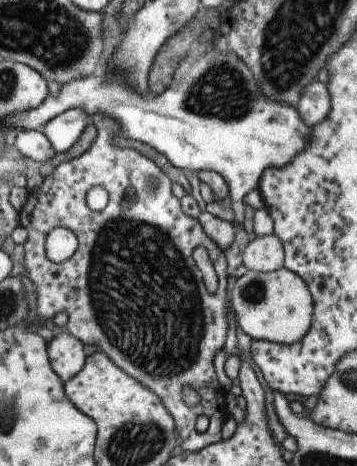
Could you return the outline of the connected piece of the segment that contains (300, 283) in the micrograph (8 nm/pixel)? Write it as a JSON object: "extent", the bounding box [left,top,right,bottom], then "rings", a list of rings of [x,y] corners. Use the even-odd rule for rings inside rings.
{"extent":[230,266,313,344],"rings":[[[283,266],[267,273],[246,271],[236,279],[230,294],[237,325],[251,339],[292,344],[300,340],[310,326],[313,311],[310,291],[301,277]]]}

